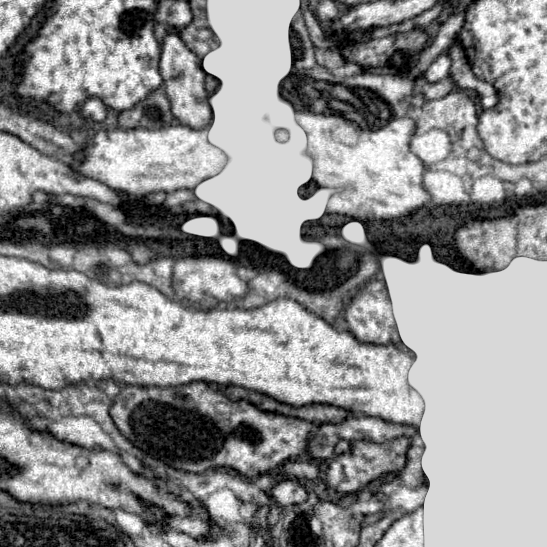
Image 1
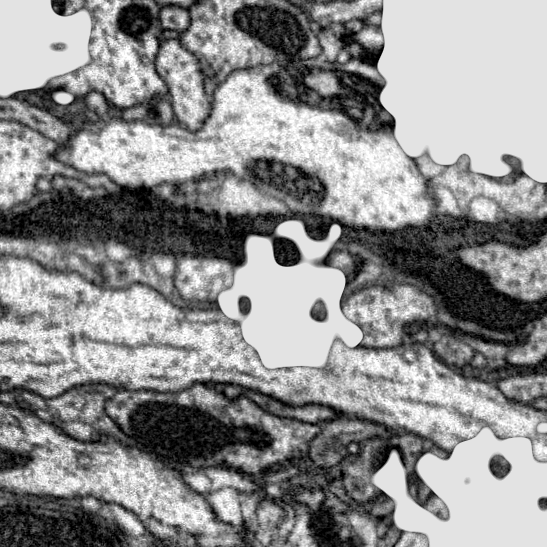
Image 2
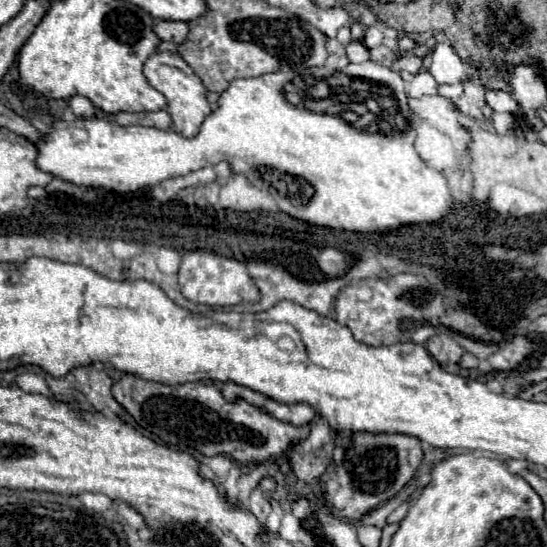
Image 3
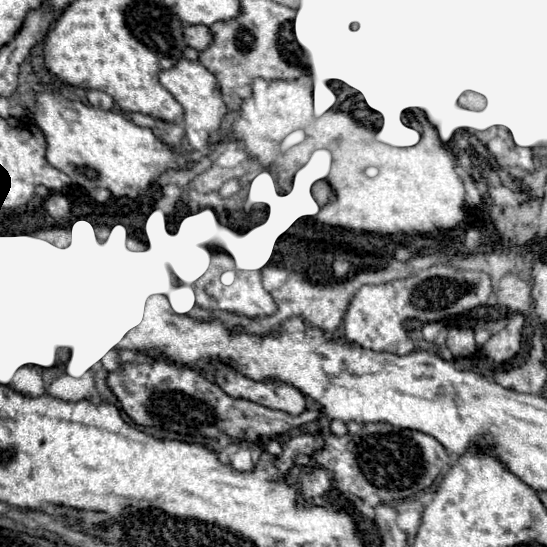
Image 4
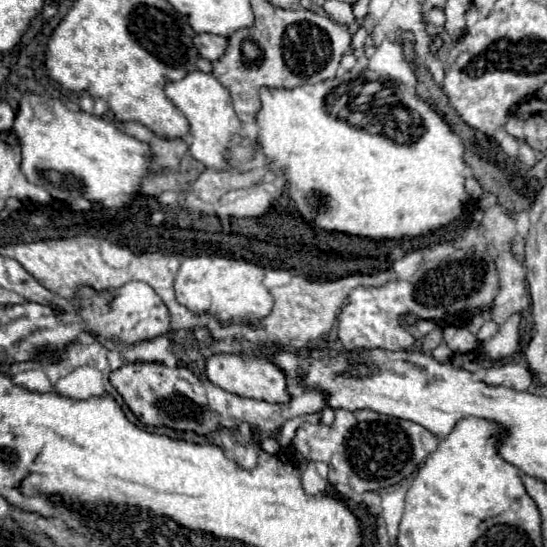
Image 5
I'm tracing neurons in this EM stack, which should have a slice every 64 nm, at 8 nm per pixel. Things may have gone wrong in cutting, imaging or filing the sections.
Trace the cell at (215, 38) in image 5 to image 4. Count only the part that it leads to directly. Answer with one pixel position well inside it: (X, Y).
(198, 37)

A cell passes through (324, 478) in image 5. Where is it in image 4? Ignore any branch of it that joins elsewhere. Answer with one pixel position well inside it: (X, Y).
(318, 483)

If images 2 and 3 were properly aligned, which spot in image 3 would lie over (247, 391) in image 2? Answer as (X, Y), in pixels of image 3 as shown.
(246, 390)

